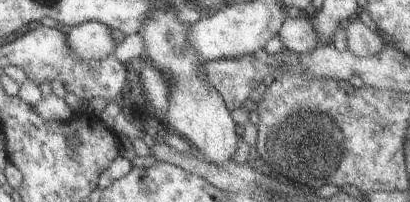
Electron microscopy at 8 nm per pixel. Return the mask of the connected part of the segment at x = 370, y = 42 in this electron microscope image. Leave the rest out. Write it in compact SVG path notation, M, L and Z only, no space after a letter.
M359 18L353 19L344 31L347 51L355 57L373 57L385 47L385 40L361 23Z

